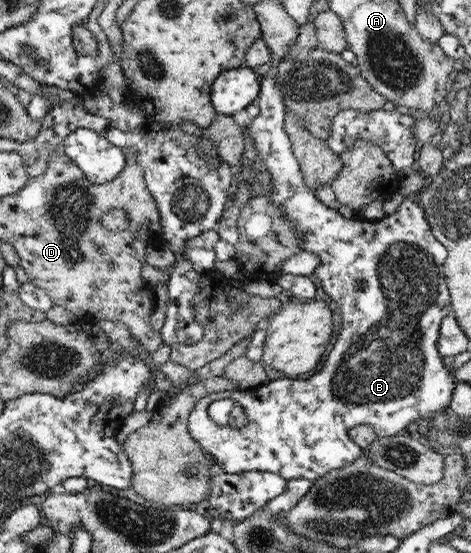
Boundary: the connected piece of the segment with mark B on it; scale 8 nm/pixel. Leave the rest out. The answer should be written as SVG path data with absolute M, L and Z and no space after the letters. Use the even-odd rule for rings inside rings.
M275 63L262 76L258 104L260 113L248 129L260 163L271 174L271 201L281 207L286 219L297 227L302 238L302 250L321 257L312 276L319 280L319 286L323 287L331 302L337 304L342 329L323 367L311 377L295 379L287 376L251 389L208 394L193 408L189 426L193 438L200 442L205 453L217 461L217 468L224 473L241 475L264 471L280 474L285 480L305 477L314 481L330 471L351 465L363 455L359 445L349 438L349 429L370 424L379 439L389 438L407 434L411 422L429 420L439 411L447 410L445 406L449 406L455 380L443 366L437 343L443 318L452 314L444 269L448 250L436 239L424 208L411 200L405 199L392 214L369 221L345 218L340 210L331 208L315 196L304 181L299 161L292 152L291 137L284 128L287 108ZM358 282L364 282L364 285L359 288ZM222 399L235 400L245 410L248 422L245 428L218 426L209 418L210 404Z

